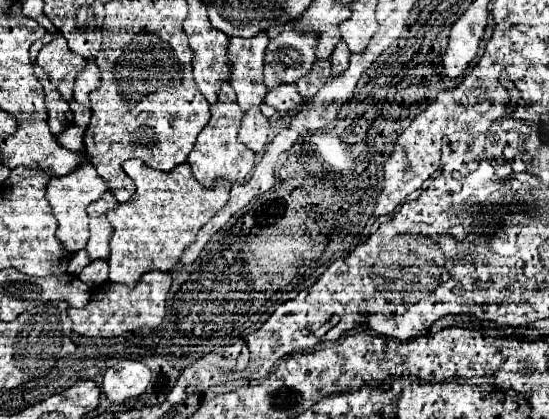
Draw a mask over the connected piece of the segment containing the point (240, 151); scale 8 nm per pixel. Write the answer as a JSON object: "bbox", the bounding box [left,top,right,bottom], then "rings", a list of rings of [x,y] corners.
{"bbox":[187,83,255,187],"rings":[[[223,83],[221,91],[219,91],[219,101],[215,105],[211,105],[211,119],[205,125],[205,129],[199,133],[197,143],[187,159],[193,169],[195,179],[199,183],[203,183],[205,187],[215,187],[217,179],[223,179],[231,185],[237,185],[237,183],[241,185],[247,179],[247,175],[251,173],[251,169],[255,165],[255,153],[251,153],[237,139],[241,119],[243,119],[243,113],[239,111],[239,105],[235,101],[235,91],[229,83]]]}

